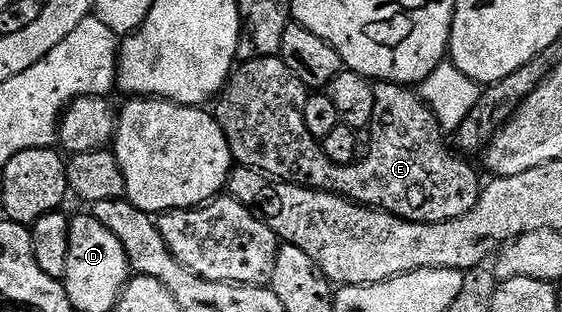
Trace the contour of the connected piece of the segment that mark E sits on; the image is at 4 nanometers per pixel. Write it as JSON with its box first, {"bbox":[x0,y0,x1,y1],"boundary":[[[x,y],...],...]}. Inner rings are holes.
{"bbox":[213,56,481,221],"boundary":[[[280,56],[242,62],[227,78],[213,108],[215,122],[229,143],[232,158],[239,165],[248,165],[277,181],[323,189],[406,221],[452,221],[477,207],[481,192],[478,171],[467,162],[470,160],[466,156],[452,148],[439,120],[414,88],[375,85],[373,119],[369,126],[371,150],[367,158],[365,153],[362,159],[349,165],[333,163],[323,153],[320,138],[309,135],[302,110],[308,92]]]}

